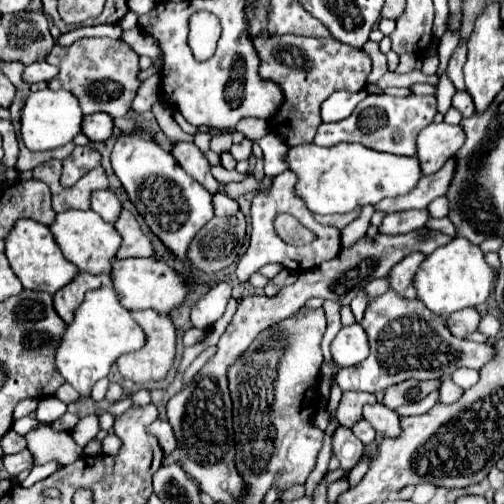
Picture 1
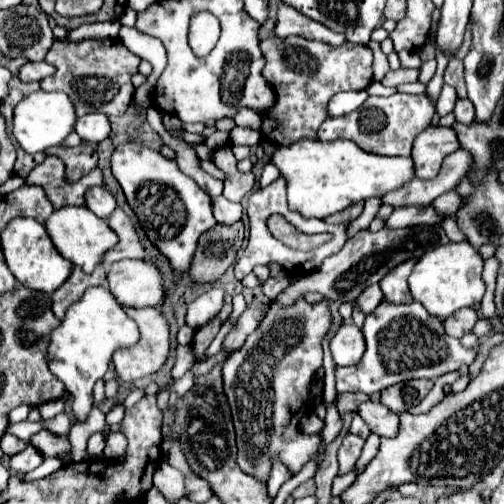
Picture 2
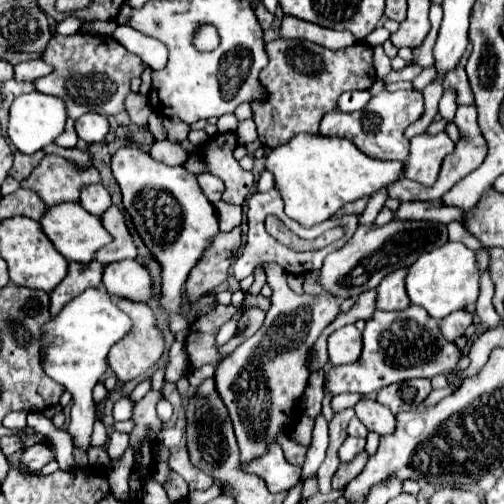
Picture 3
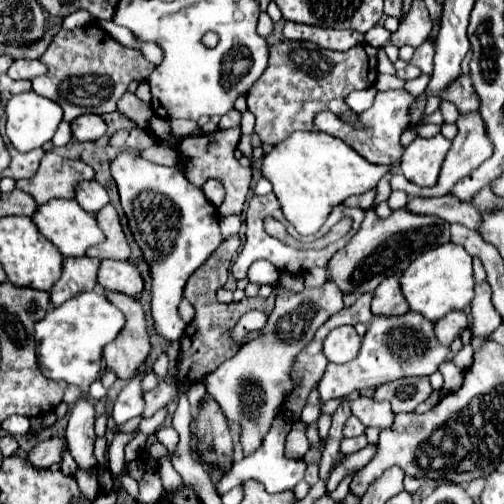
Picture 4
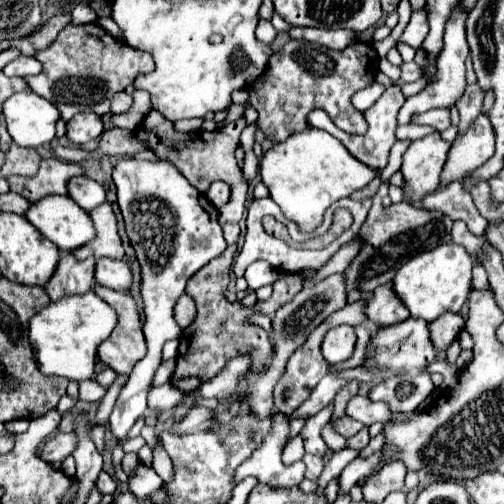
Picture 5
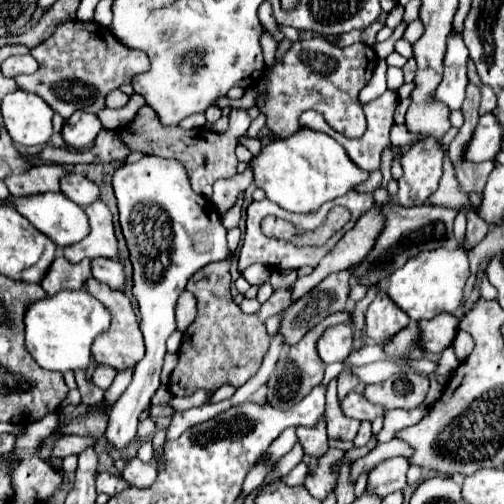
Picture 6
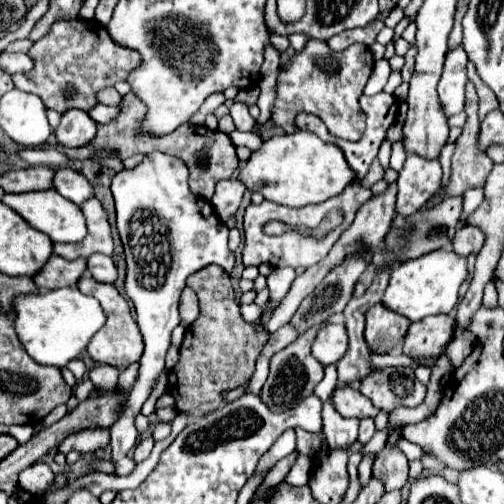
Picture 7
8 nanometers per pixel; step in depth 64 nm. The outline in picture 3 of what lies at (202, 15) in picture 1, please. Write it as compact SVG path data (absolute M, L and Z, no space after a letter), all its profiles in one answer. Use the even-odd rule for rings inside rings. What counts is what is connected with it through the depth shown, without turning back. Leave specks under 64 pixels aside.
M204 25L200 30L198 30L198 34L196 34L196 38L194 38L194 44L196 44L196 48L200 51L212 51L219 44L220 38L217 33L216 28L210 25Z

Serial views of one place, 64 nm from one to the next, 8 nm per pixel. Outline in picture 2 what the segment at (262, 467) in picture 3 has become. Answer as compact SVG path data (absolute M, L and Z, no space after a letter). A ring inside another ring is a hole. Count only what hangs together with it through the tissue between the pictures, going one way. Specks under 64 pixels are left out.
M272 456L272 472L270 472L270 478L268 478L268 494L274 498L280 490L280 486L292 478L292 472L280 462L278 456Z

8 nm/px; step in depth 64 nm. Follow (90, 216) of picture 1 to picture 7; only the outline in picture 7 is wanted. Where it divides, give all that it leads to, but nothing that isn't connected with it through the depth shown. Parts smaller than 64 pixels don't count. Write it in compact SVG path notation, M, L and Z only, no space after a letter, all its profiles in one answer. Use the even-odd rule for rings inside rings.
M40 190L40 192L22 192L22 194L4 194L2 202L14 208L32 228L50 236L52 242L80 242L86 236L86 222L80 206L62 198L56 190Z

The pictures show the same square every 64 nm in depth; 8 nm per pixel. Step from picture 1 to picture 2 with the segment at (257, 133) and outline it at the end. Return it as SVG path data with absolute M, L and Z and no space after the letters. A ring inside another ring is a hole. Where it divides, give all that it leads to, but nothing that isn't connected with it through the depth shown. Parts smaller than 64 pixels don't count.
M242 108L242 112L234 116L234 122L236 122L238 126L248 126L248 128L260 130L260 114L258 114L258 112L252 112L252 110L248 110L248 108Z

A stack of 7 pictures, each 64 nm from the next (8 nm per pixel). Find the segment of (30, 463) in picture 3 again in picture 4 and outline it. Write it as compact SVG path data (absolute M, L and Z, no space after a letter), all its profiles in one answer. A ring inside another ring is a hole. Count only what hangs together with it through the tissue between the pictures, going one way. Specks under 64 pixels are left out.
M56 436L56 438L50 438L50 440L44 440L44 442L36 444L28 452L28 460L38 468L48 468L52 464L60 464L64 448L66 448L64 436Z

